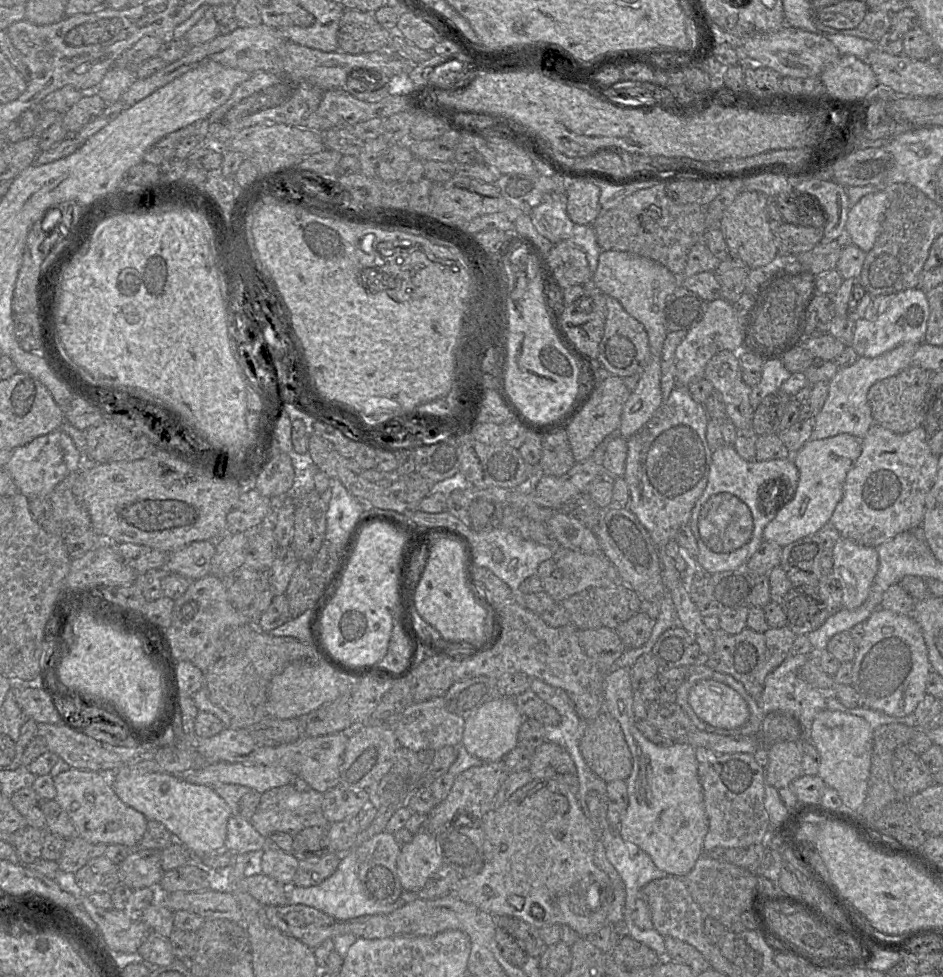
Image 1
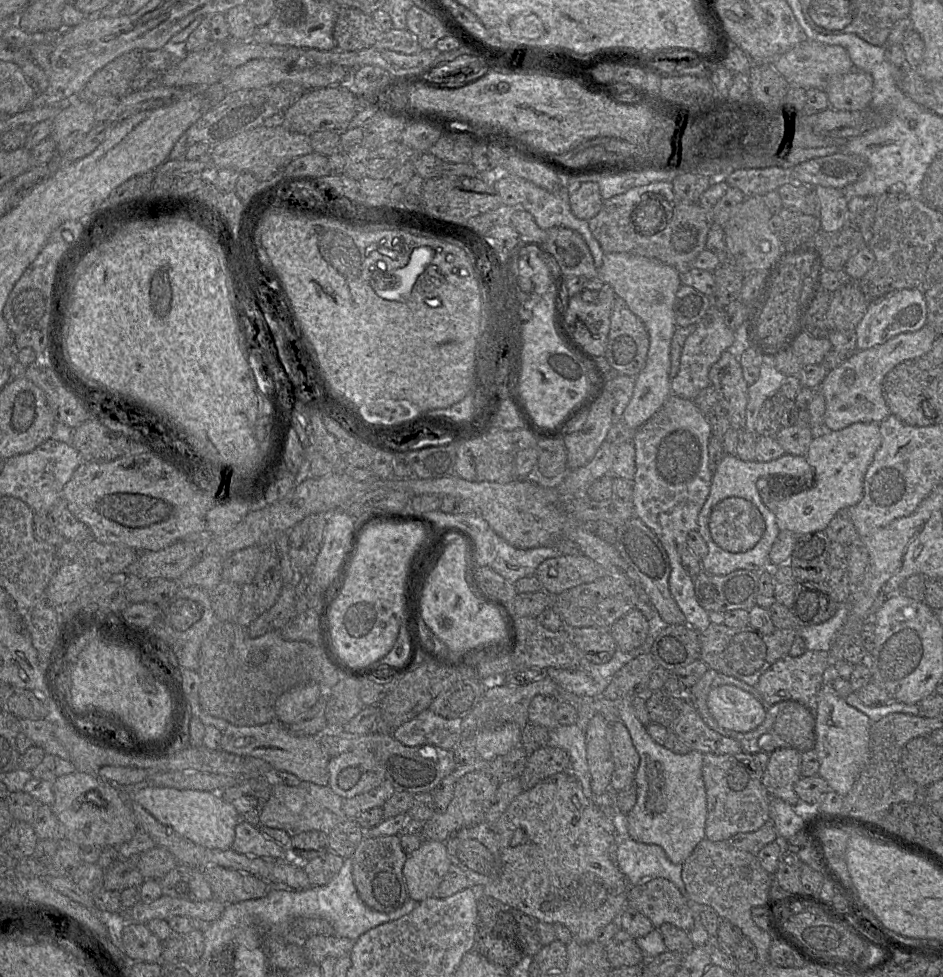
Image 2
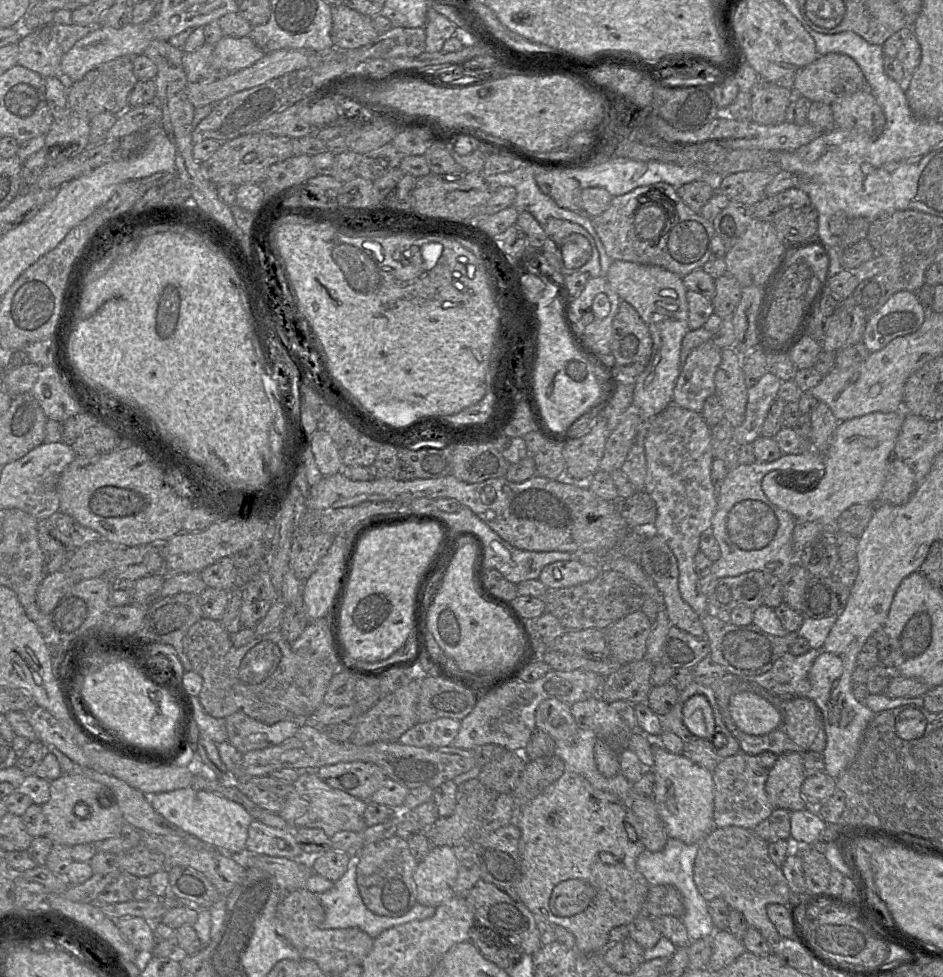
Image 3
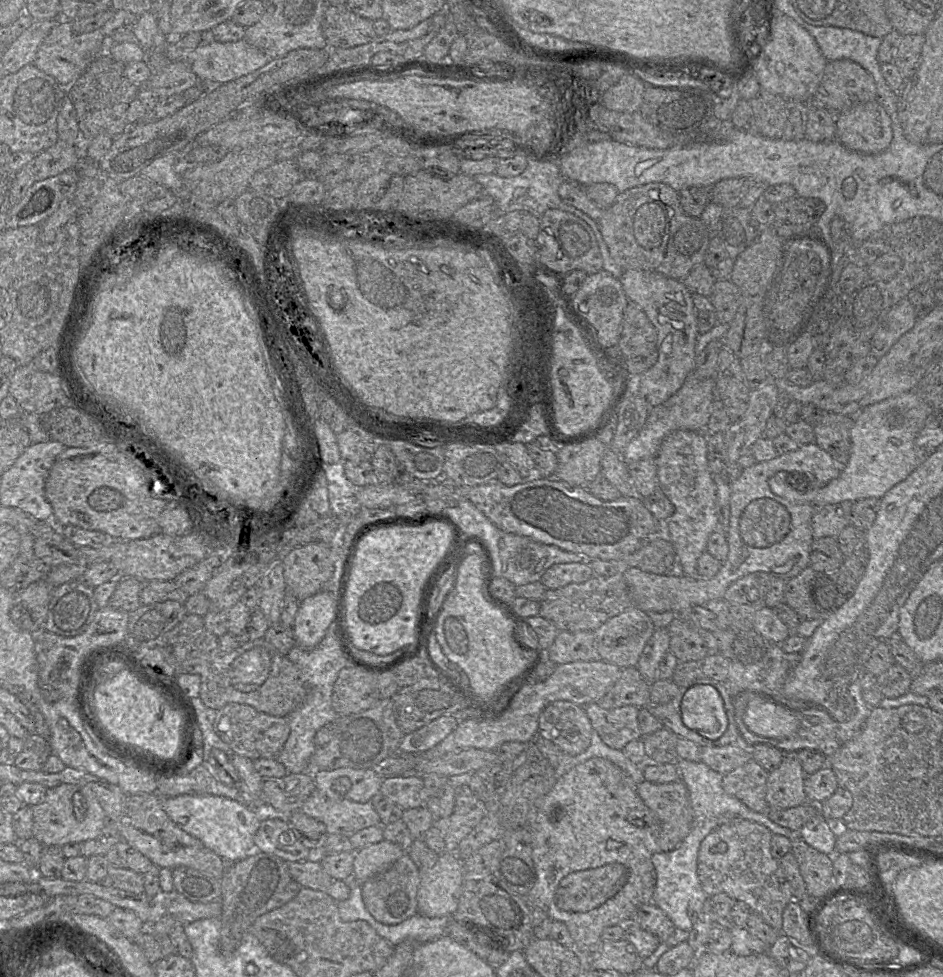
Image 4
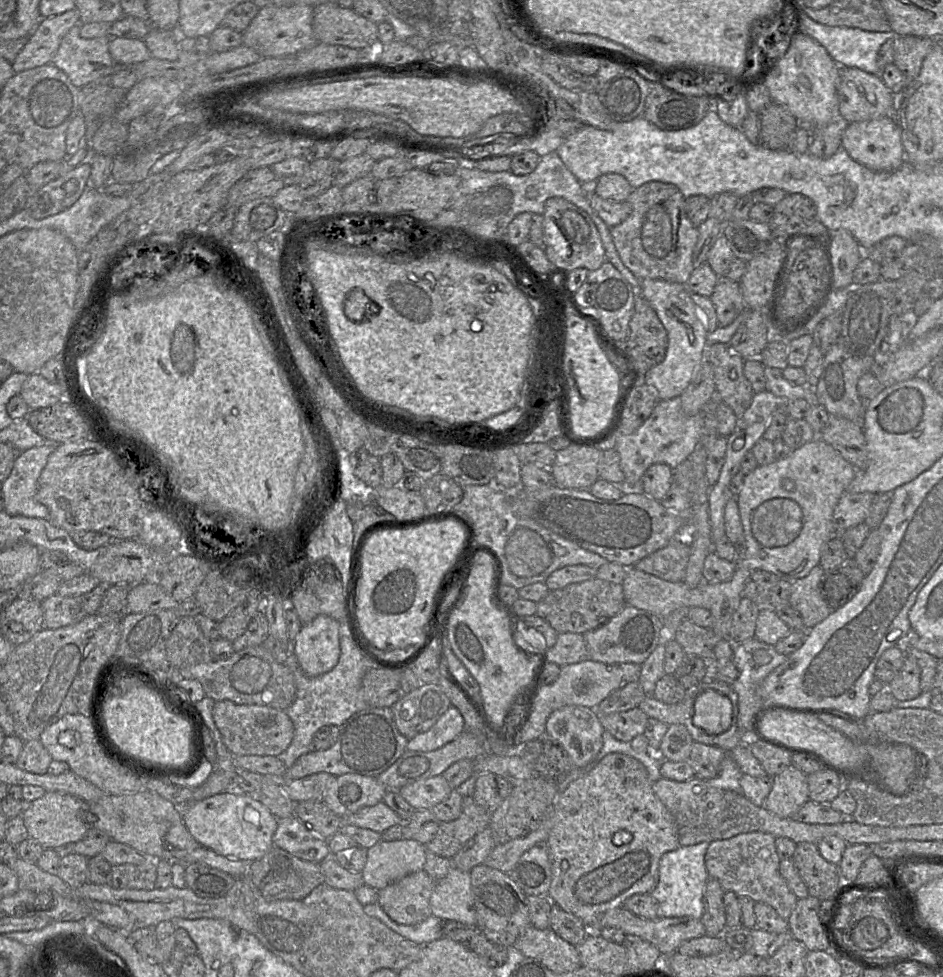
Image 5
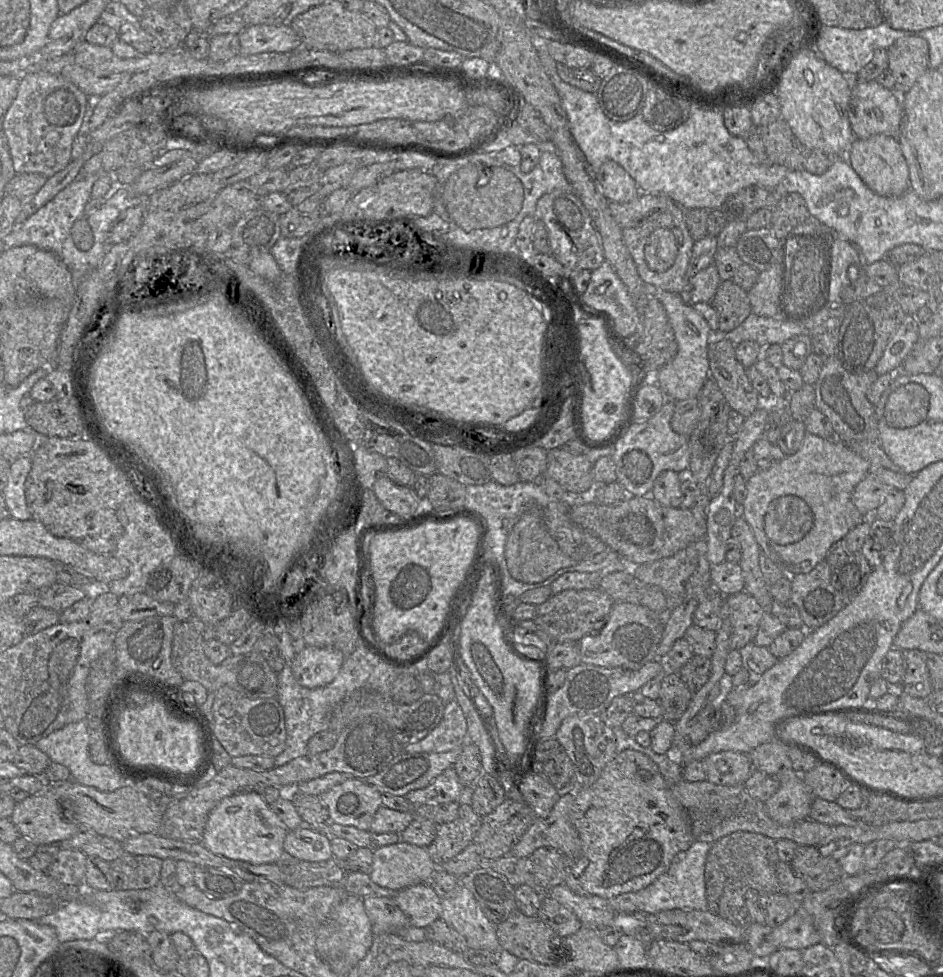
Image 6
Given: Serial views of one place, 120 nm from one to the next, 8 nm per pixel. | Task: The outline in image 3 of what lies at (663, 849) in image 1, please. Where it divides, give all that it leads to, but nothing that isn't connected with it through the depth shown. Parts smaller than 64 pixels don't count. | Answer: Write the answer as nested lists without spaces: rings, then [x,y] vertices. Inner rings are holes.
[[[658,742],[653,744],[655,776],[652,799],[669,838],[687,845],[701,843],[714,829],[714,782],[712,772],[682,755],[668,752]]]

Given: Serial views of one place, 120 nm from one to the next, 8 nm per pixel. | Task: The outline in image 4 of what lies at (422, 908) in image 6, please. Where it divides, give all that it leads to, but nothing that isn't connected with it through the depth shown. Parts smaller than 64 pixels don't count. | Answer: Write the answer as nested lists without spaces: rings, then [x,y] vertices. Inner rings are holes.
[[[405,852],[386,870],[362,883],[363,902],[377,921],[387,925],[399,924],[418,912],[417,892],[420,880],[419,868]]]

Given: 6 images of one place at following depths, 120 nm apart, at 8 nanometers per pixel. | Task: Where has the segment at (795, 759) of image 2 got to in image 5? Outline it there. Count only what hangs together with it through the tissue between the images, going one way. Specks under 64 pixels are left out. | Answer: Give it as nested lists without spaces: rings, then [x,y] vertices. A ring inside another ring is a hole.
[[[790,765],[772,777],[772,788],[764,807],[781,818],[791,818],[809,801],[807,775]]]

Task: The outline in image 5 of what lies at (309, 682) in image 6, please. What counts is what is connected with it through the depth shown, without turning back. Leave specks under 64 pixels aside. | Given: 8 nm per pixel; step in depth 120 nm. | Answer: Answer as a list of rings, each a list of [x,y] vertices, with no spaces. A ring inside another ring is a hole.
[[[318,615],[309,624],[303,624],[292,642],[303,672],[317,677],[332,670],[340,657],[341,623],[327,615]]]

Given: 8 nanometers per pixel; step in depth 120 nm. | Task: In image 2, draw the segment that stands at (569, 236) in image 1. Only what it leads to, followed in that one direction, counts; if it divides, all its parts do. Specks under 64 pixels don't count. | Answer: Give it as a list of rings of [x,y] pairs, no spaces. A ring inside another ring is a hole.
[[[564,180],[559,191],[549,192],[525,181],[524,202],[519,208],[529,212],[536,224],[545,231],[553,227],[565,227],[579,233],[587,244],[598,271],[603,264],[604,252],[591,233],[588,221],[576,218],[571,212],[569,198],[573,187],[574,185],[568,186]]]

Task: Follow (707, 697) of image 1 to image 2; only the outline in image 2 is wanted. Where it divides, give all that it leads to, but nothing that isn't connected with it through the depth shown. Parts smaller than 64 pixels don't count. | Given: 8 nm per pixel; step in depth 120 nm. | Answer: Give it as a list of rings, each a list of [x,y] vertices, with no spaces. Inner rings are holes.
[[[732,685],[713,687],[708,694],[707,706],[719,726],[740,733],[755,730],[767,714],[752,694]]]

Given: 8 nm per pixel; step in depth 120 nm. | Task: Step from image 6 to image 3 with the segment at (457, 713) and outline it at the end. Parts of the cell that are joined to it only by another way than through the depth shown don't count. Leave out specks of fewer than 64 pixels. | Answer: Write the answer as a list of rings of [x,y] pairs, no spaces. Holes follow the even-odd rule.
[[[439,718],[428,722],[418,722],[405,733],[399,742],[415,747],[445,747],[451,745],[461,725],[461,720]]]

